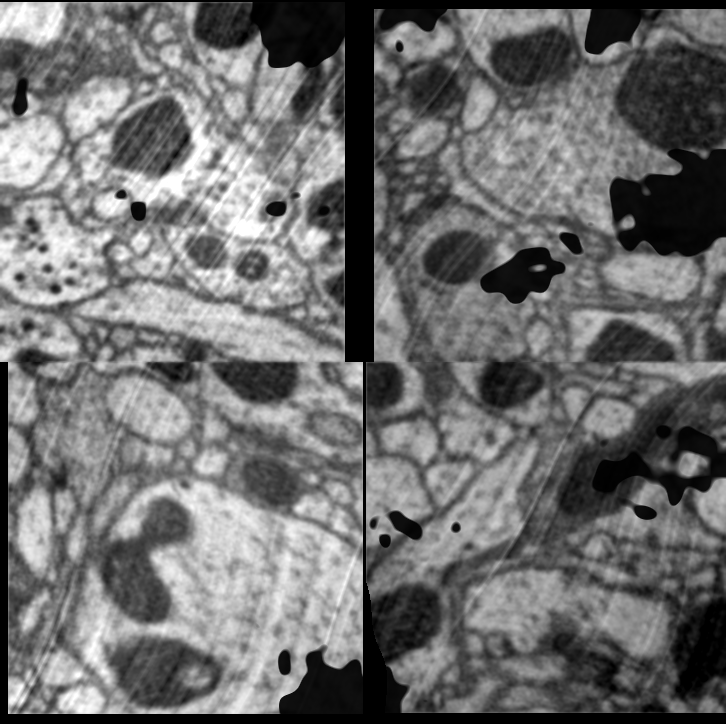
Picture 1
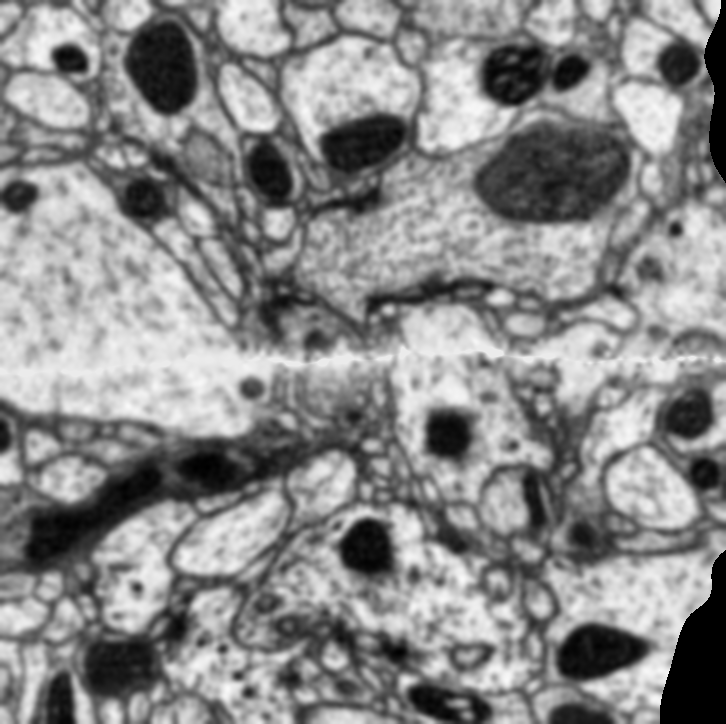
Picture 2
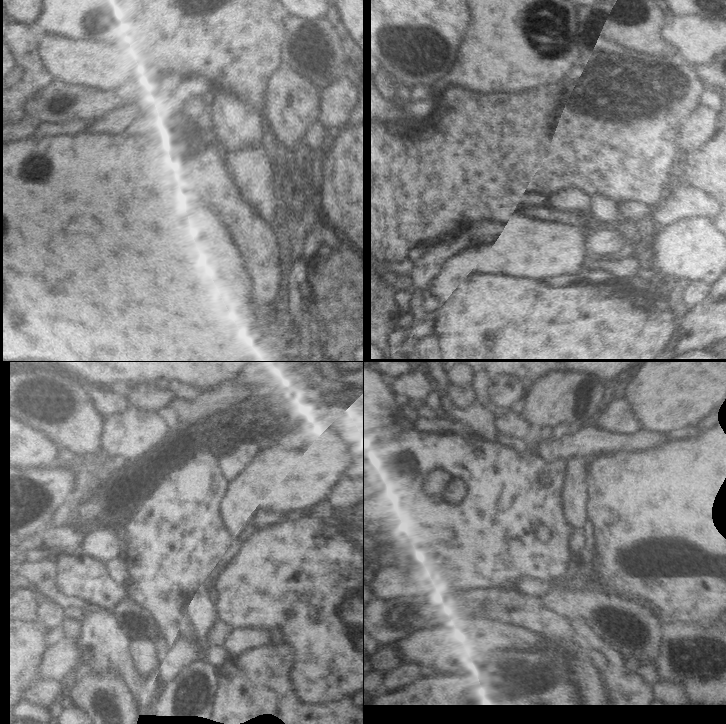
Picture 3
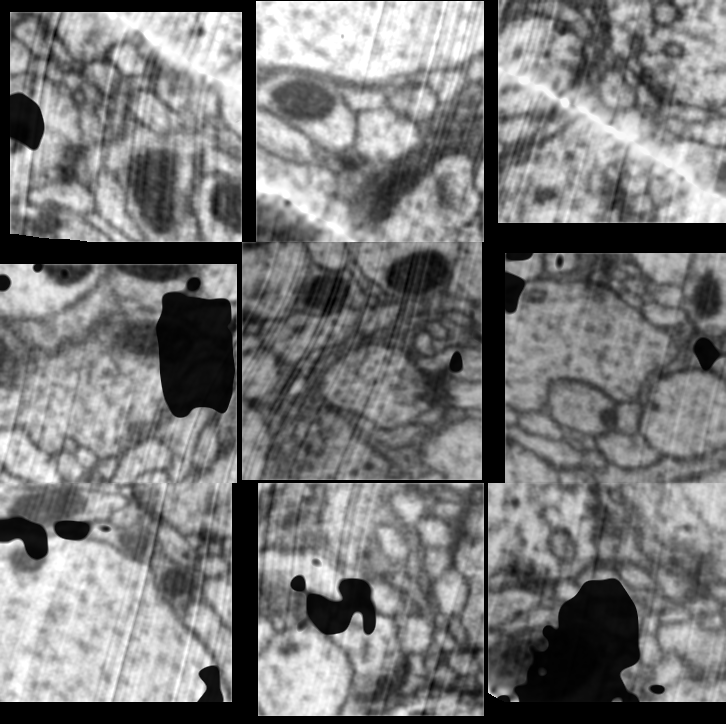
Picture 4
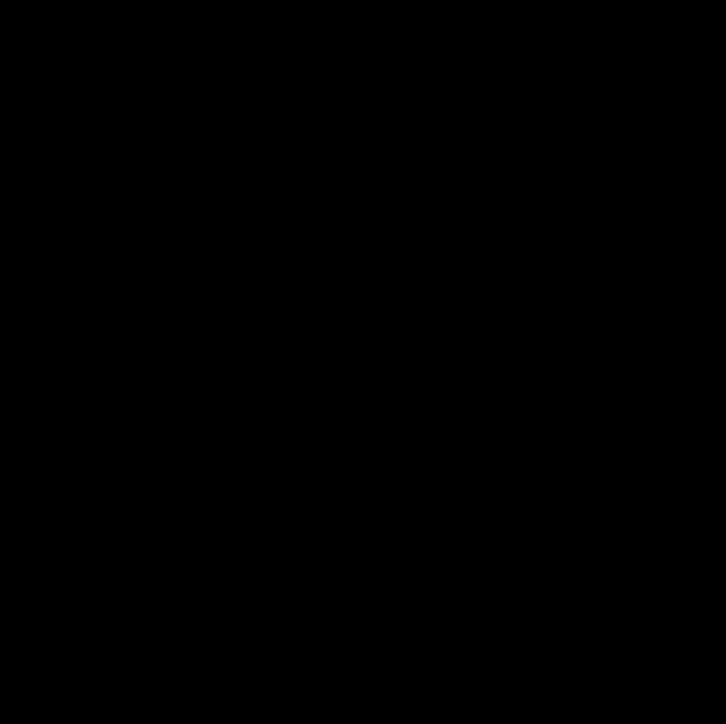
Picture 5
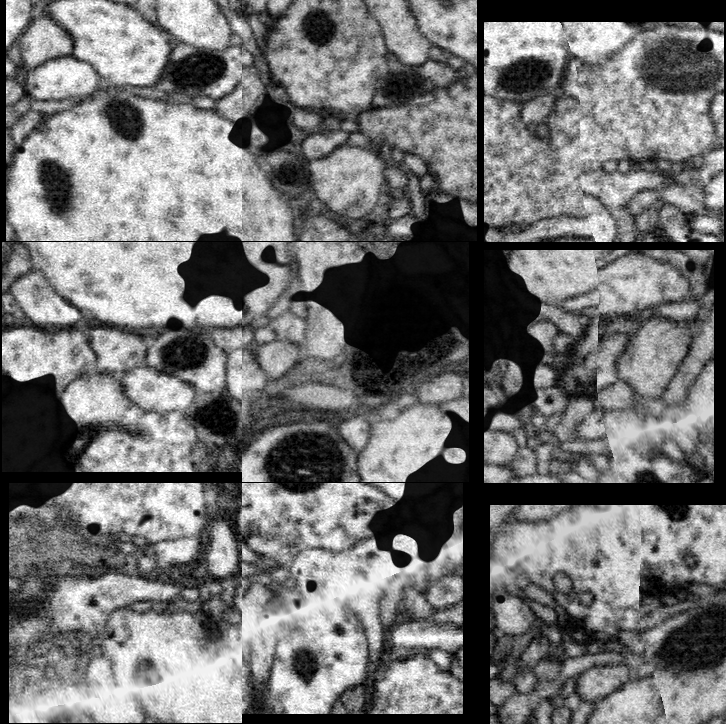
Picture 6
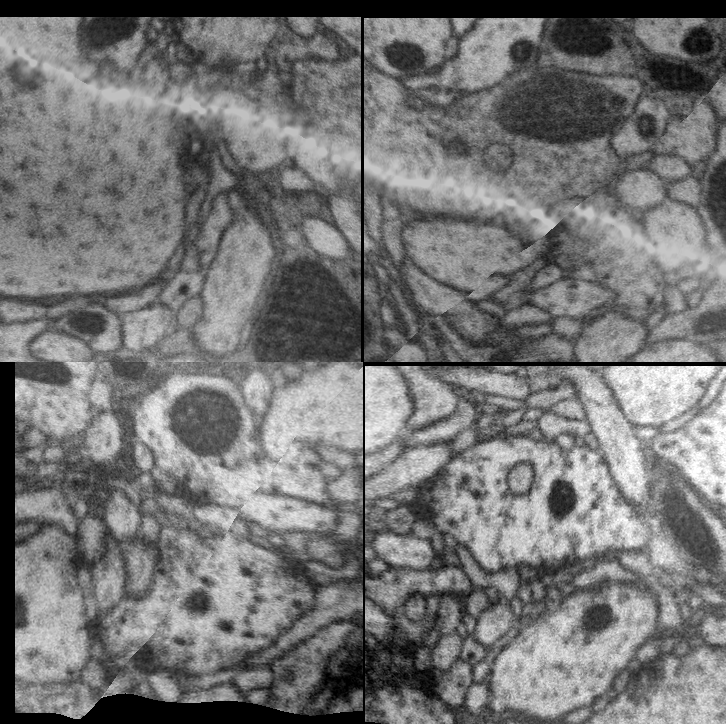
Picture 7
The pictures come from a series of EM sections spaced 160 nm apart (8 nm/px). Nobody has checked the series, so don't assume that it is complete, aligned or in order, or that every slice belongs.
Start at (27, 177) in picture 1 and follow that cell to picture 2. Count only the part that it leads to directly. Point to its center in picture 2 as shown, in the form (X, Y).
(225, 543)

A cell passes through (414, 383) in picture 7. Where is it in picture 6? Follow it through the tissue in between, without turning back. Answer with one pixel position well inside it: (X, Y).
(500, 448)

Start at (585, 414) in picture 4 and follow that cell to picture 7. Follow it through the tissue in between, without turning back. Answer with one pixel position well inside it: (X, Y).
(607, 343)

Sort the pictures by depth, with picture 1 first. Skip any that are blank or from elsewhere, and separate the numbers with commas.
1, 2, 3, 4, 6, 7

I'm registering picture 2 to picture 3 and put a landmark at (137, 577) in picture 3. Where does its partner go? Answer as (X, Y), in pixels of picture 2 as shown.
(93, 605)

